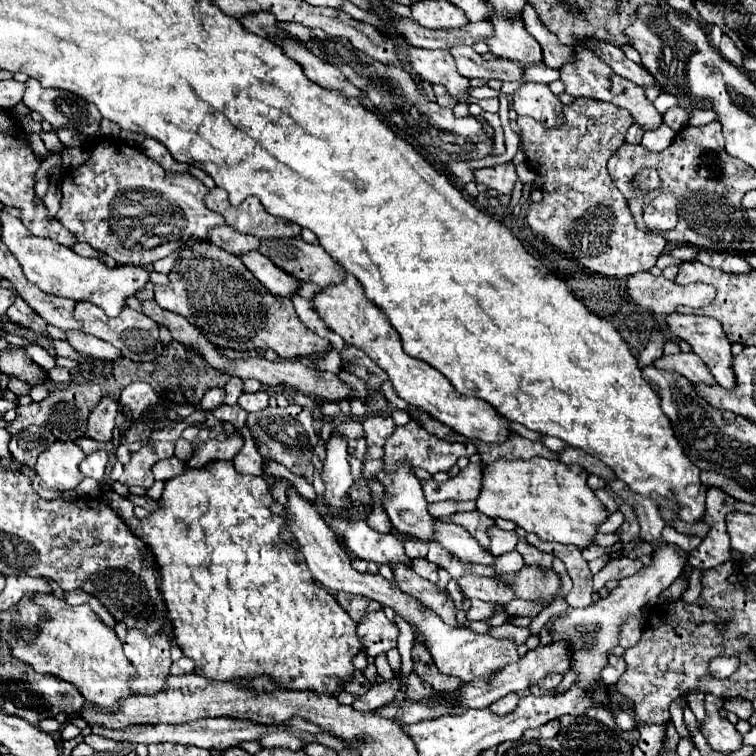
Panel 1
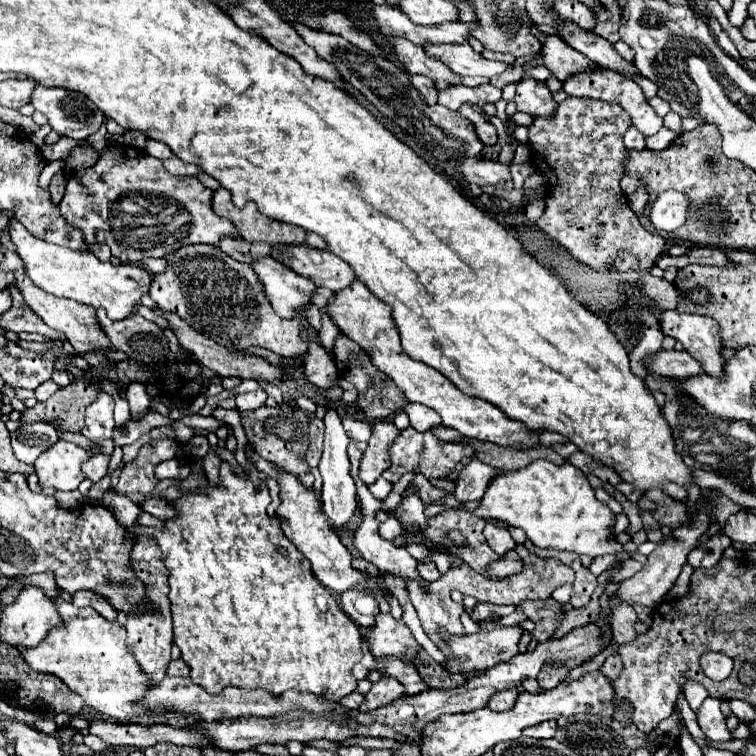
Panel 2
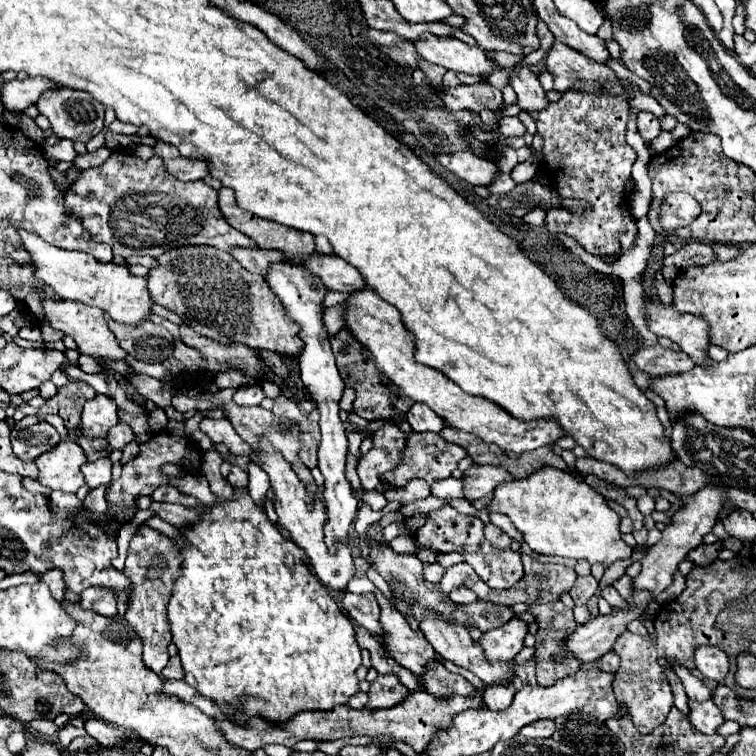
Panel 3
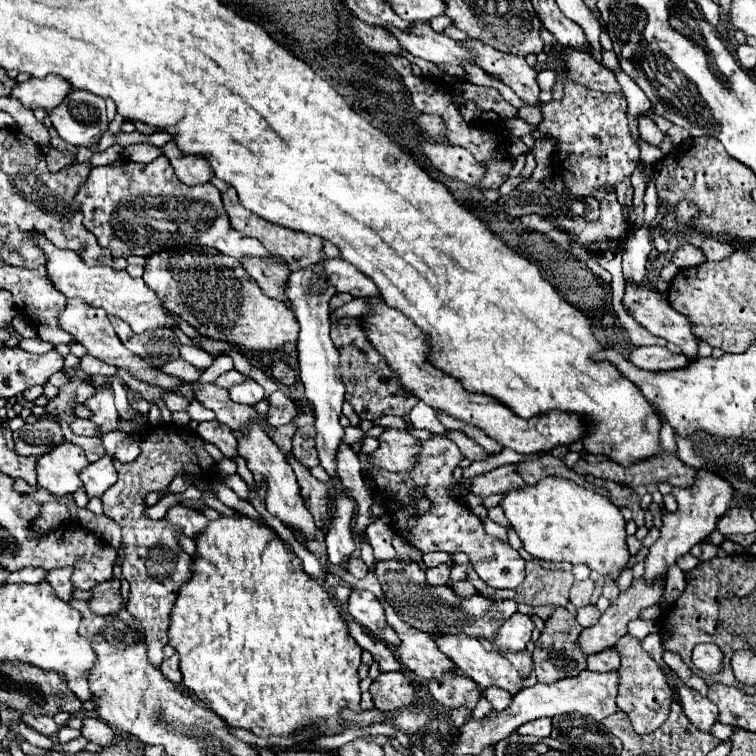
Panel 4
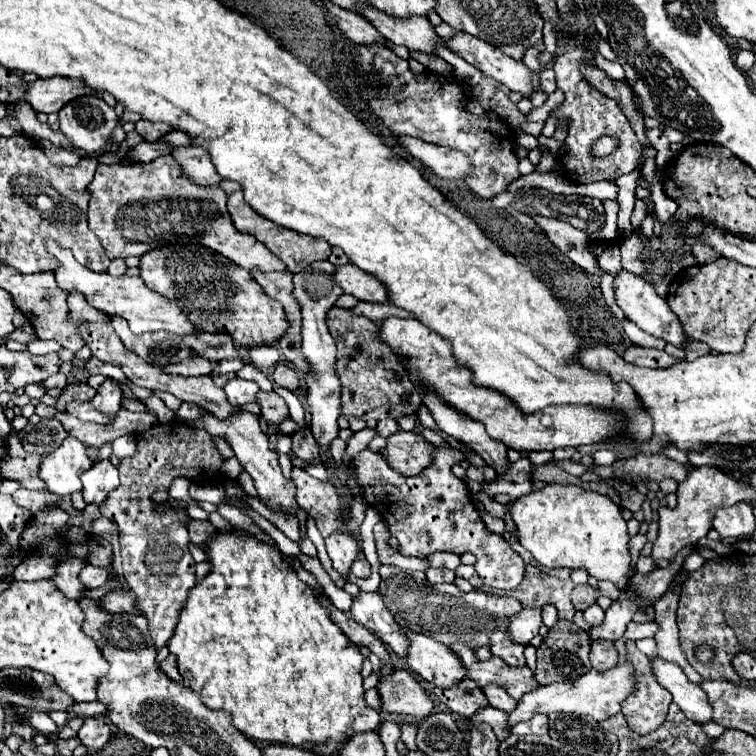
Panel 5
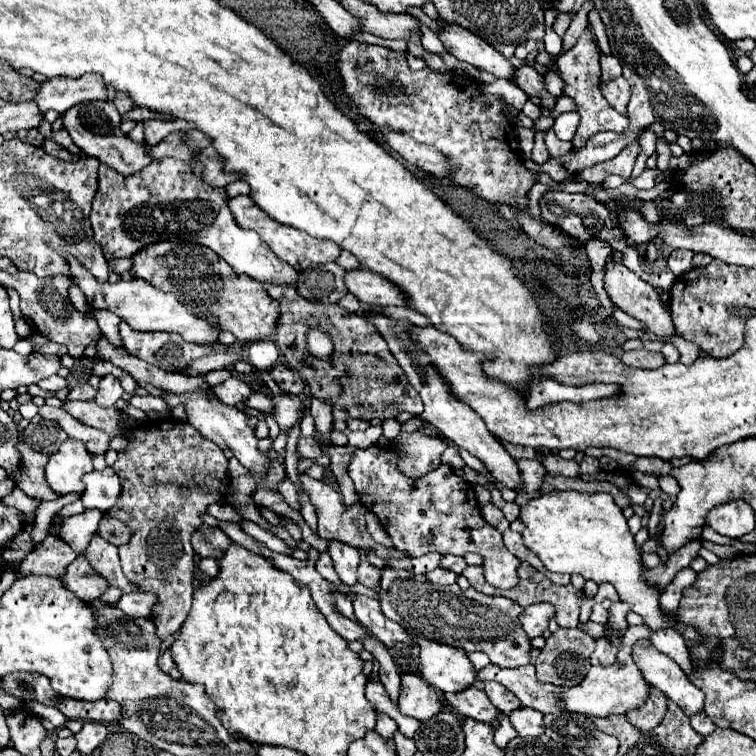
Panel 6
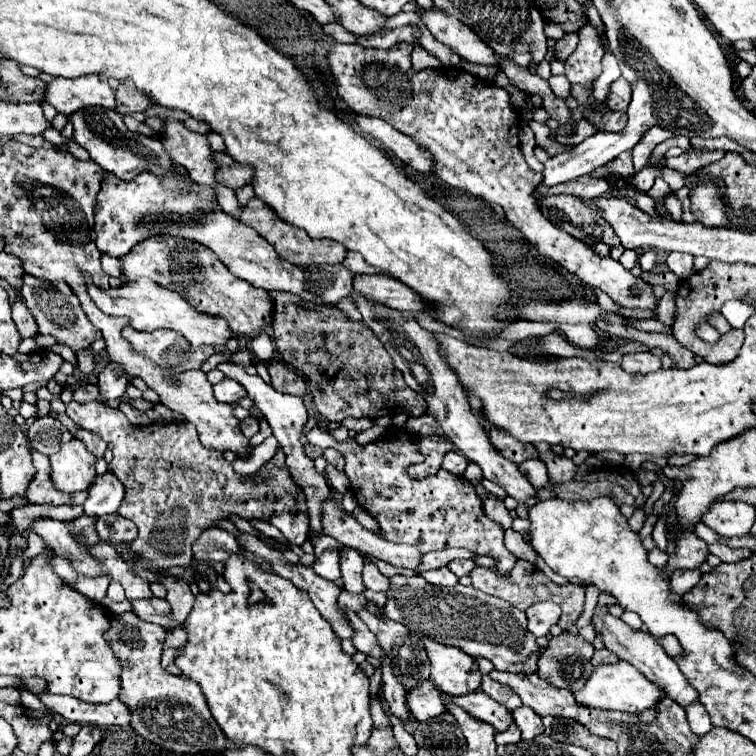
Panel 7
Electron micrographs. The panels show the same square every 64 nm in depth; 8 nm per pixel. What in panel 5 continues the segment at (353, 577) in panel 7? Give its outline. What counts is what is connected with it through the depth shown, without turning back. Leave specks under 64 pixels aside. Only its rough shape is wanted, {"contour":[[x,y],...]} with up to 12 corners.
{"contour":[[340,530],[326,538],[334,570],[348,574],[358,542]]}

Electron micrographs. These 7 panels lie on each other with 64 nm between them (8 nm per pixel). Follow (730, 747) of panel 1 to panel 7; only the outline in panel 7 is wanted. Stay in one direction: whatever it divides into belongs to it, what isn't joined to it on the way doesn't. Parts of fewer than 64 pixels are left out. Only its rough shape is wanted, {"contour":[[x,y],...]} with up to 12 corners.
{"contour":[[608,608],[592,626],[604,646],[688,708],[698,692],[652,634],[632,630]]}

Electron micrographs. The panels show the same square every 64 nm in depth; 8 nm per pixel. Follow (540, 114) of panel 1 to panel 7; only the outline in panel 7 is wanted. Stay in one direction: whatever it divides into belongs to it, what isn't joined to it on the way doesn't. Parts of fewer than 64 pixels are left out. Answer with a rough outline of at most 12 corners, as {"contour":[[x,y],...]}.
{"contour":[[438,8],[420,16],[462,60],[502,70],[498,56],[460,20]]}

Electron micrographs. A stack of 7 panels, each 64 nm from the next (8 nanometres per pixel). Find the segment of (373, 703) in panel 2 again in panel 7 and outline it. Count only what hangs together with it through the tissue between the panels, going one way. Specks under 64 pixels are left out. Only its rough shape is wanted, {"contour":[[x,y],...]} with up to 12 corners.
{"contour":[[430,680],[406,690],[408,712],[420,722],[446,710]]}

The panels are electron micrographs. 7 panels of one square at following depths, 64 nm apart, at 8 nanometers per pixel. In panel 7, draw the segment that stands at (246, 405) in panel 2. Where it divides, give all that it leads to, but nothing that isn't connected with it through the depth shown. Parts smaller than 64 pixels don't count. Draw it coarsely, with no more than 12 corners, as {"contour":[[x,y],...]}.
{"contour":[[224,378],[214,384],[214,396],[220,402],[236,404],[246,398],[242,384]]}

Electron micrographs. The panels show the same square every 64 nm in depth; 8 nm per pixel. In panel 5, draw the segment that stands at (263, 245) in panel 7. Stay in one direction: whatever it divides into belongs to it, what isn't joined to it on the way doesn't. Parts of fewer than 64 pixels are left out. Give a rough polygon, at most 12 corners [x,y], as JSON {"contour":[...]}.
{"contour":[[172,156],[98,164],[88,226],[110,258],[198,242],[286,270],[234,228],[220,186]]}

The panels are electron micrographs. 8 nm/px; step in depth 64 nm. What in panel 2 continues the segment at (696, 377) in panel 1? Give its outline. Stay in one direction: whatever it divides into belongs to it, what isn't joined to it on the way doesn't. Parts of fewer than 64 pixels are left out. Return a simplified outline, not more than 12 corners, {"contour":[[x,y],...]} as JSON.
{"contour":[[660,350],[646,358],[654,374],[688,380],[704,368],[688,352]]}

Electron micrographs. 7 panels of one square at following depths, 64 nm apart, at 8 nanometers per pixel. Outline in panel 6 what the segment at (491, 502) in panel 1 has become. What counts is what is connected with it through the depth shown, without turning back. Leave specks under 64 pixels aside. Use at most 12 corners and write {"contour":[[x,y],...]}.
{"contour":[[610,494],[528,500],[522,540],[550,572],[614,584],[652,630],[674,624],[640,580],[640,548]]}

